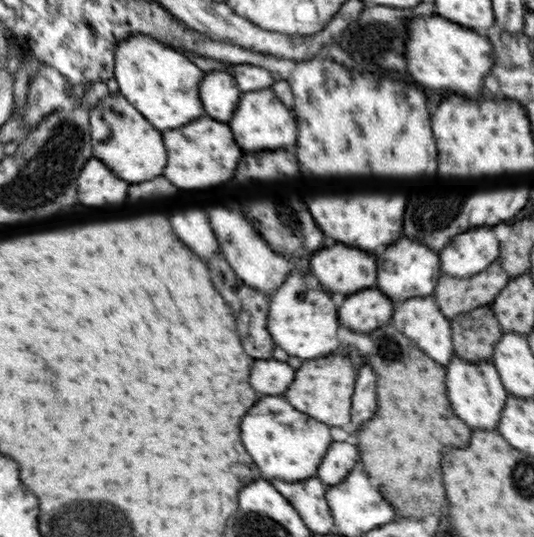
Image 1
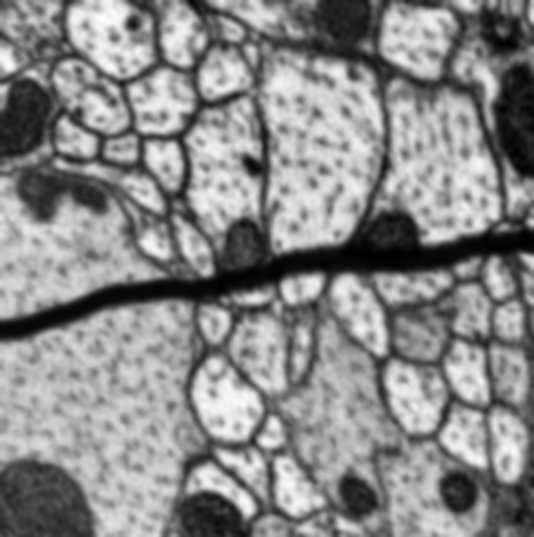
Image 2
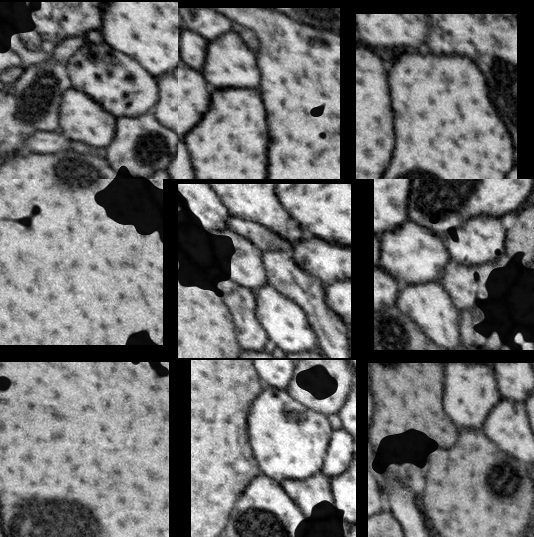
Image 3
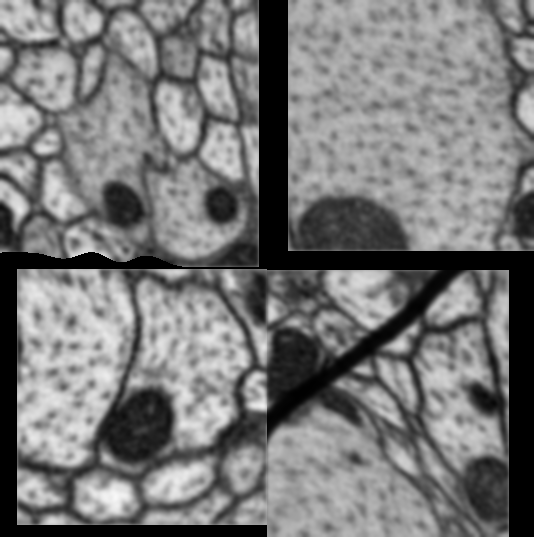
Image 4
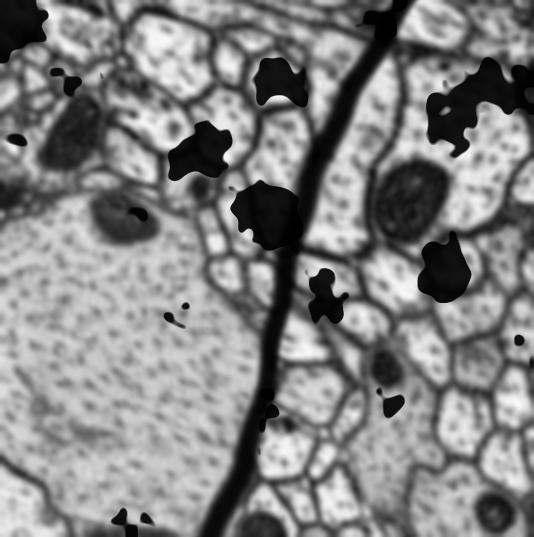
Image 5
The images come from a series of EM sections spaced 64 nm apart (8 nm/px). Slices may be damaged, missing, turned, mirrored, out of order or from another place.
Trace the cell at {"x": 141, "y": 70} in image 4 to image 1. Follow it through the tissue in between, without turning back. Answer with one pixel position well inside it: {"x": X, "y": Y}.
{"x": 419, "y": 318}

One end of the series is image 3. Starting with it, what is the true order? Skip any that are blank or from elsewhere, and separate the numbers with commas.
3, 5, 1, 2, 4

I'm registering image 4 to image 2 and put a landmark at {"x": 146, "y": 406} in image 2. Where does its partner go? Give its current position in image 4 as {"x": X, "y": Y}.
{"x": 468, "y": 128}

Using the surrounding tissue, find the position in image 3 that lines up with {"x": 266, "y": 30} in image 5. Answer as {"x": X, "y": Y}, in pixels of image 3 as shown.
{"x": 227, "y": 16}

